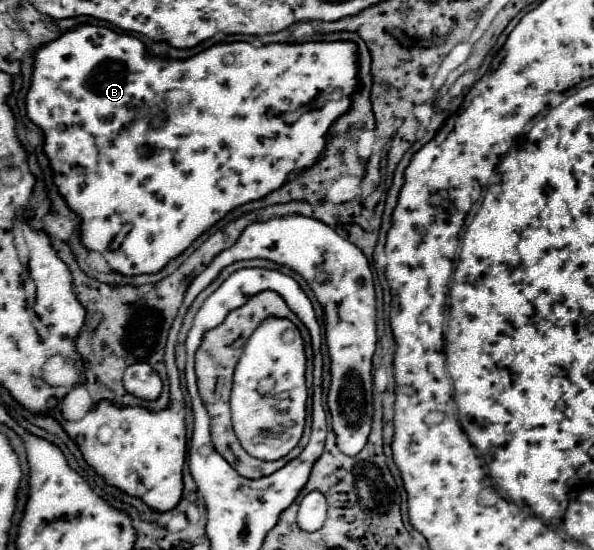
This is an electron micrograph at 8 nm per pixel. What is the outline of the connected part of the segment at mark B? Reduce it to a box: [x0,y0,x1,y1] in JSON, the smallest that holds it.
[26,25,358,275]

